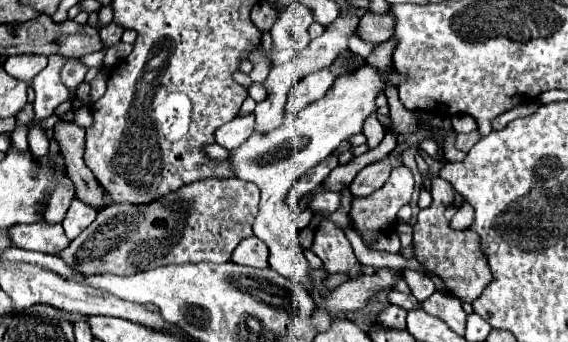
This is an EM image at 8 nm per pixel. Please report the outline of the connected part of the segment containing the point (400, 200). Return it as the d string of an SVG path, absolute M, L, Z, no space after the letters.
M399 166L391 172L389 180L385 182L383 188L375 190L373 194L369 194L367 198L353 198L353 204L351 204L351 212L349 212L349 218L355 226L355 230L363 236L363 240L367 244L375 244L377 238L381 234L387 234L391 230L391 224L397 222L397 212L411 202L411 194L413 194L413 174L407 166Z

